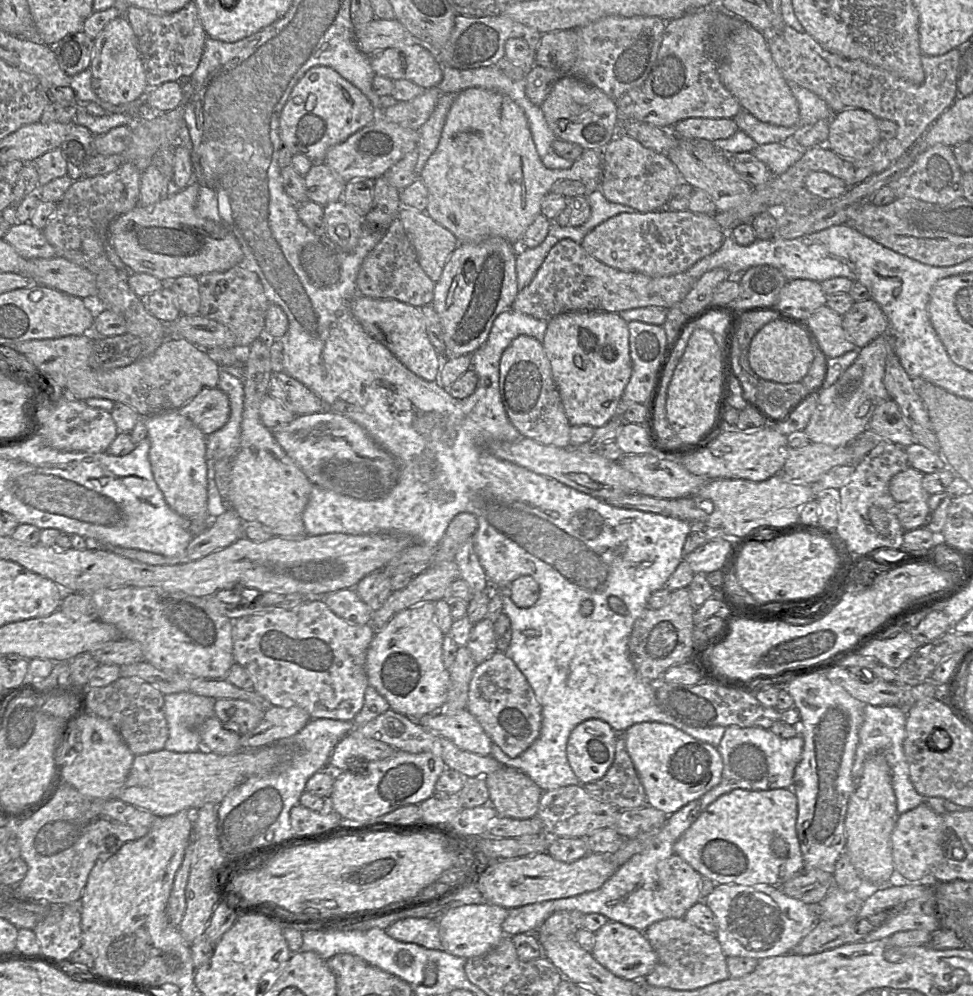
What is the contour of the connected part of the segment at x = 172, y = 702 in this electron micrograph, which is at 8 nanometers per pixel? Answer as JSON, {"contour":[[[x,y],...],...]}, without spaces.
{"contour":[[[187,692],[166,694],[163,697],[169,730],[164,750],[186,753],[204,749],[200,726],[214,716],[216,699]]]}

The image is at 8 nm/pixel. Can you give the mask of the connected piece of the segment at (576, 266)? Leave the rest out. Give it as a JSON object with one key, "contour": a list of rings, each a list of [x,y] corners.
{"contour":[[[566,238],[550,249],[532,281],[518,292],[511,309],[545,321],[576,311],[619,313],[641,307],[669,309],[678,306],[695,281],[686,272],[651,277],[618,270],[595,259],[580,244]]]}

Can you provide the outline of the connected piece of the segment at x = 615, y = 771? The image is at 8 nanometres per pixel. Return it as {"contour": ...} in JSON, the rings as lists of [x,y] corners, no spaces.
{"contour":[[[618,734],[613,763],[599,780],[583,785],[591,796],[620,810],[647,805],[647,797],[626,749],[623,734]]]}

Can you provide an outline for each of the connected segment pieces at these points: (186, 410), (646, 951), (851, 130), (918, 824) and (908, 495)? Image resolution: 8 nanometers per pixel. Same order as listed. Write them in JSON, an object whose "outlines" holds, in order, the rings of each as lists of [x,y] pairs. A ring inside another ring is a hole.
{"outlines":[[[[218,387],[202,389],[178,411],[207,436],[227,423],[230,415],[229,398]]],[[[610,920],[595,932],[592,955],[614,975],[626,980],[644,979],[657,964],[657,954],[643,932]]],[[[844,109],[830,120],[824,145],[835,153],[858,158],[868,154],[881,140],[877,118],[862,109]]],[[[926,804],[898,815],[895,828],[891,835],[891,850],[894,869],[907,882],[916,883],[928,880],[936,884],[931,876],[932,868],[942,861],[946,847],[946,826],[942,815],[935,813]]],[[[909,466],[890,480],[889,491],[895,501],[895,515],[904,531],[924,527],[928,521],[931,495],[923,488],[923,476]]]]}

